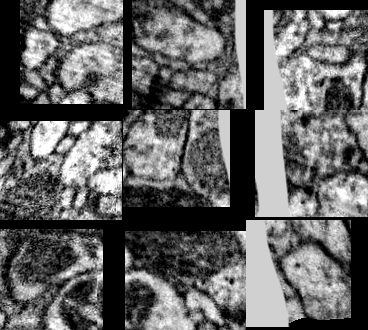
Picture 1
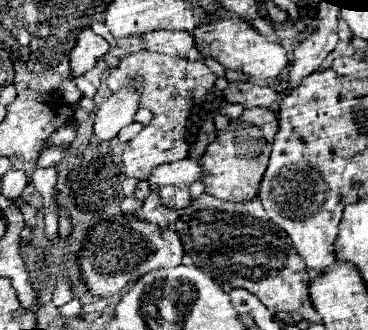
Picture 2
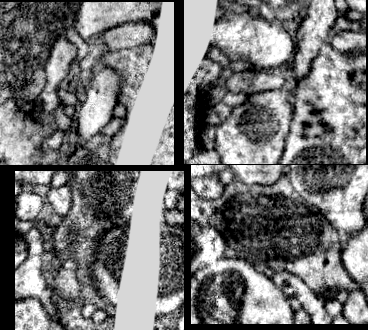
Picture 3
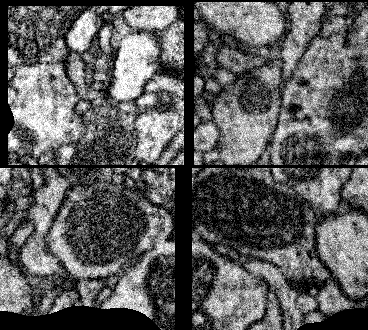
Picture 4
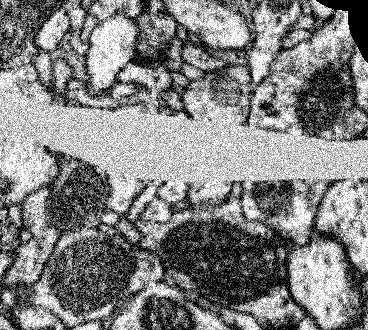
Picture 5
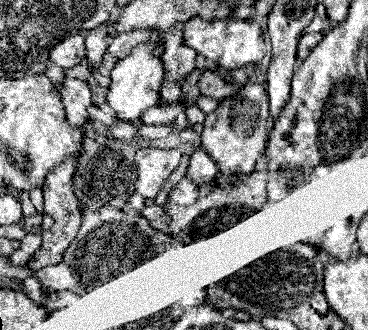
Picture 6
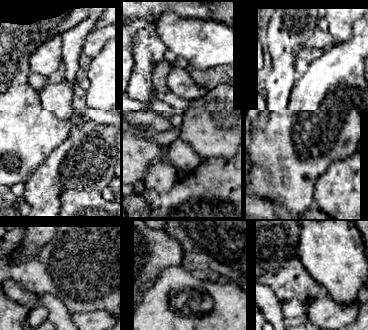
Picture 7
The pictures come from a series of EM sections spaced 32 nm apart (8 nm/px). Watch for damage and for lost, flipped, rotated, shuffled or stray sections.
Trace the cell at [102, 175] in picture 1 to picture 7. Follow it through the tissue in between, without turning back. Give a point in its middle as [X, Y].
[185, 160]

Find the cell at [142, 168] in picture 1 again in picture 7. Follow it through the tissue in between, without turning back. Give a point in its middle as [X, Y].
[211, 133]

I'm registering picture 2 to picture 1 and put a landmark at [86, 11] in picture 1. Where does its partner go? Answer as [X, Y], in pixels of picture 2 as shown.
[139, 18]

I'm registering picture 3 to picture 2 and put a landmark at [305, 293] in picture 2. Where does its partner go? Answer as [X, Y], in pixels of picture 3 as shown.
[341, 264]

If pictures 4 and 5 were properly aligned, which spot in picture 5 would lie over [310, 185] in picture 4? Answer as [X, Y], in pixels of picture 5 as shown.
[282, 221]

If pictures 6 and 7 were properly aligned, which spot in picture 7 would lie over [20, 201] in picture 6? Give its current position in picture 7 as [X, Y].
[1, 190]

